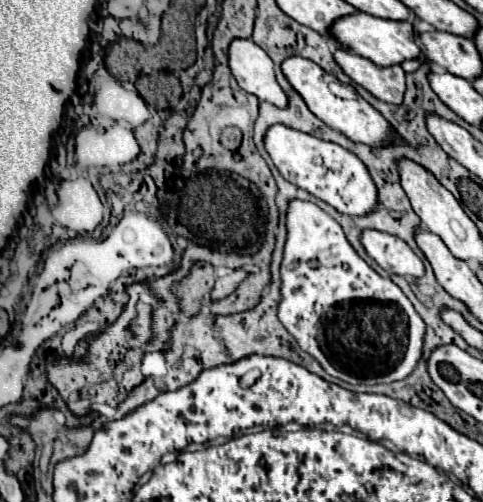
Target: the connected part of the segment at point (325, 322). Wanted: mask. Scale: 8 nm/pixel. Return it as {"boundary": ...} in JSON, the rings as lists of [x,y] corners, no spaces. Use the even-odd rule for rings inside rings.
{"boundary":[[[291,201],[287,215],[287,245],[281,263],[281,303],[279,319],[297,345],[315,357],[333,377],[347,383],[393,383],[409,377],[423,355],[425,321],[413,309],[405,293],[387,277],[375,273],[351,247],[341,225],[309,201]]]}

